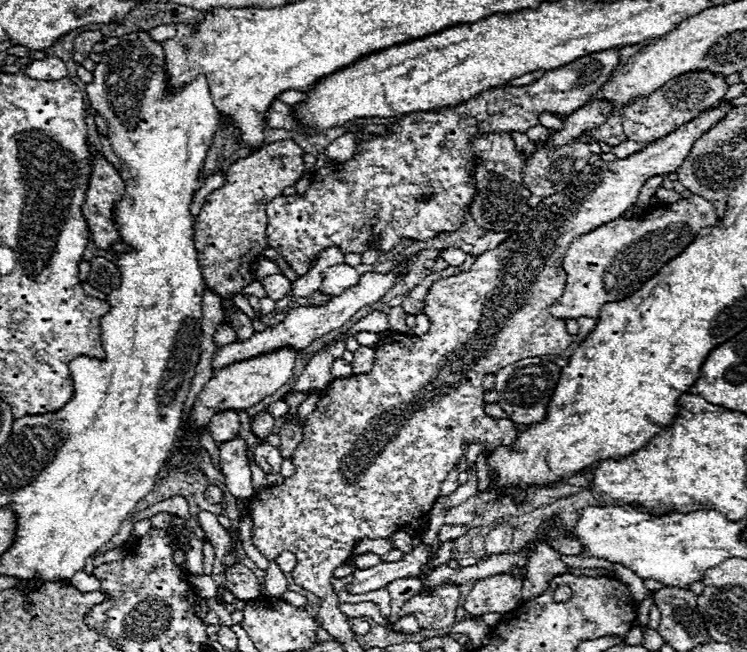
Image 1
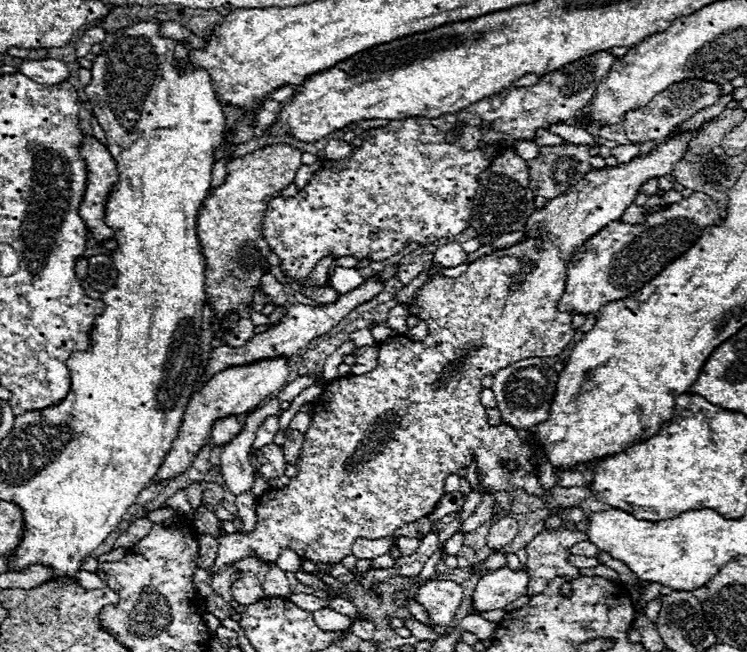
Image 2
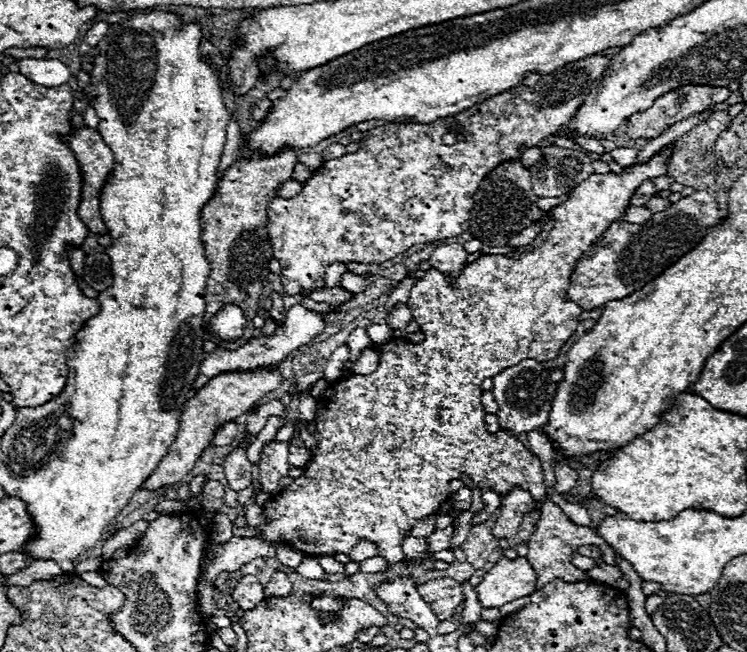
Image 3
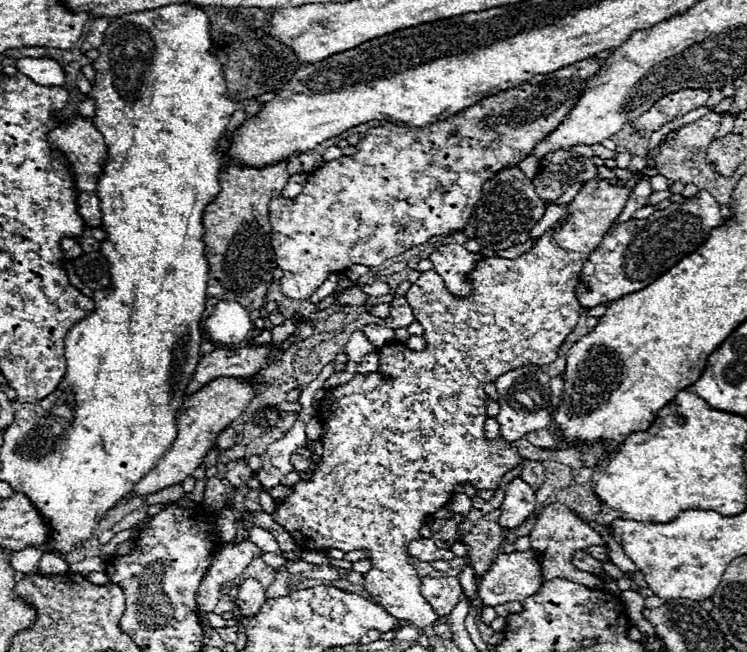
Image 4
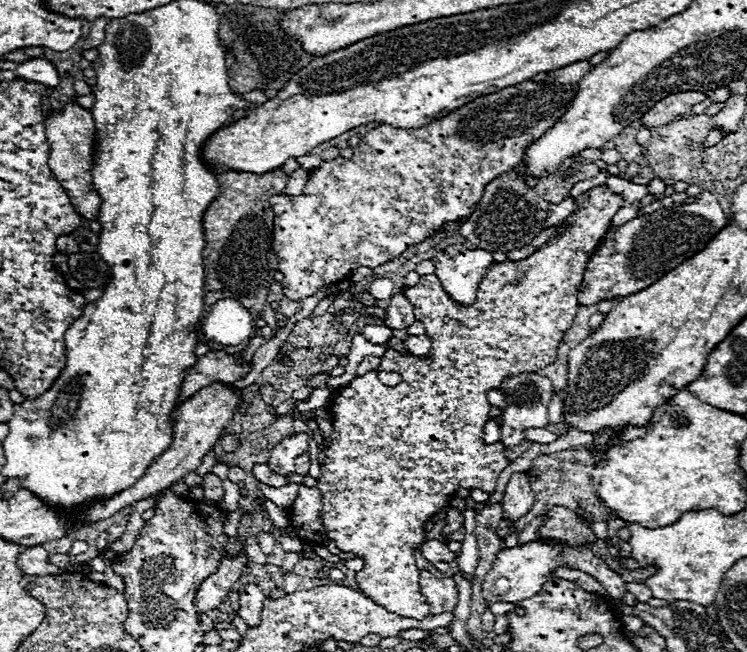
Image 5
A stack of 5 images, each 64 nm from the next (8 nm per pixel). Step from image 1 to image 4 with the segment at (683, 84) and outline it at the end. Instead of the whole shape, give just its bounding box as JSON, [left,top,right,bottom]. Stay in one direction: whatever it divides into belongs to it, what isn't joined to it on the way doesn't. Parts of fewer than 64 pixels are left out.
[634,90,710,132]

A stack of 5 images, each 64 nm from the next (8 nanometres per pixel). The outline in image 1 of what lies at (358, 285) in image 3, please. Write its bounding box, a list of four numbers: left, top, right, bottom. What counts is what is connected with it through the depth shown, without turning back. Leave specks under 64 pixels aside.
[320,264,360,296]

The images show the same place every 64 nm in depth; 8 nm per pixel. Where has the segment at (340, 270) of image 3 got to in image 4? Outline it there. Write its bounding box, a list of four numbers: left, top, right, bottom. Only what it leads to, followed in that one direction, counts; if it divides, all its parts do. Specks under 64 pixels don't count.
[308,272,342,304]

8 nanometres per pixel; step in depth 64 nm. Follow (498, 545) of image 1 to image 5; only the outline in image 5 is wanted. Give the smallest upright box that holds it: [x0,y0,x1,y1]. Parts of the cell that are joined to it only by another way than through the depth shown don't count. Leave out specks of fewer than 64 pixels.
[502,472,534,522]

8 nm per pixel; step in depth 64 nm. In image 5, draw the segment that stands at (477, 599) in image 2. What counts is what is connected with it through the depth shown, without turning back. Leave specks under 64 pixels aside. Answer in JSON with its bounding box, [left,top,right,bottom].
[482,540,626,602]

